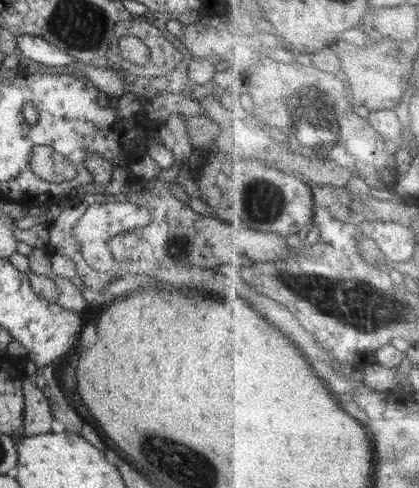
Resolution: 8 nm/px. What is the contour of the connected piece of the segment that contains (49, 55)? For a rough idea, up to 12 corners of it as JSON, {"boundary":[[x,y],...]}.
{"boundary":[[20,34],[25,58],[64,67],[77,61],[43,37]]}

